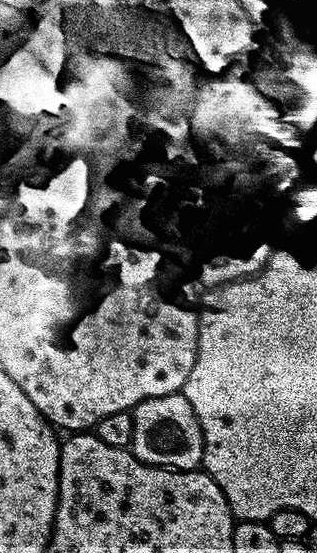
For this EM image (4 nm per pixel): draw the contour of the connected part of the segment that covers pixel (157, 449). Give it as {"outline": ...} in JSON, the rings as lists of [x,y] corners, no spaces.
{"outline":[[[184,393],[155,396],[133,407],[133,440],[131,453],[149,466],[163,466],[166,470],[196,470],[205,460],[203,428],[195,416],[195,408]]]}

